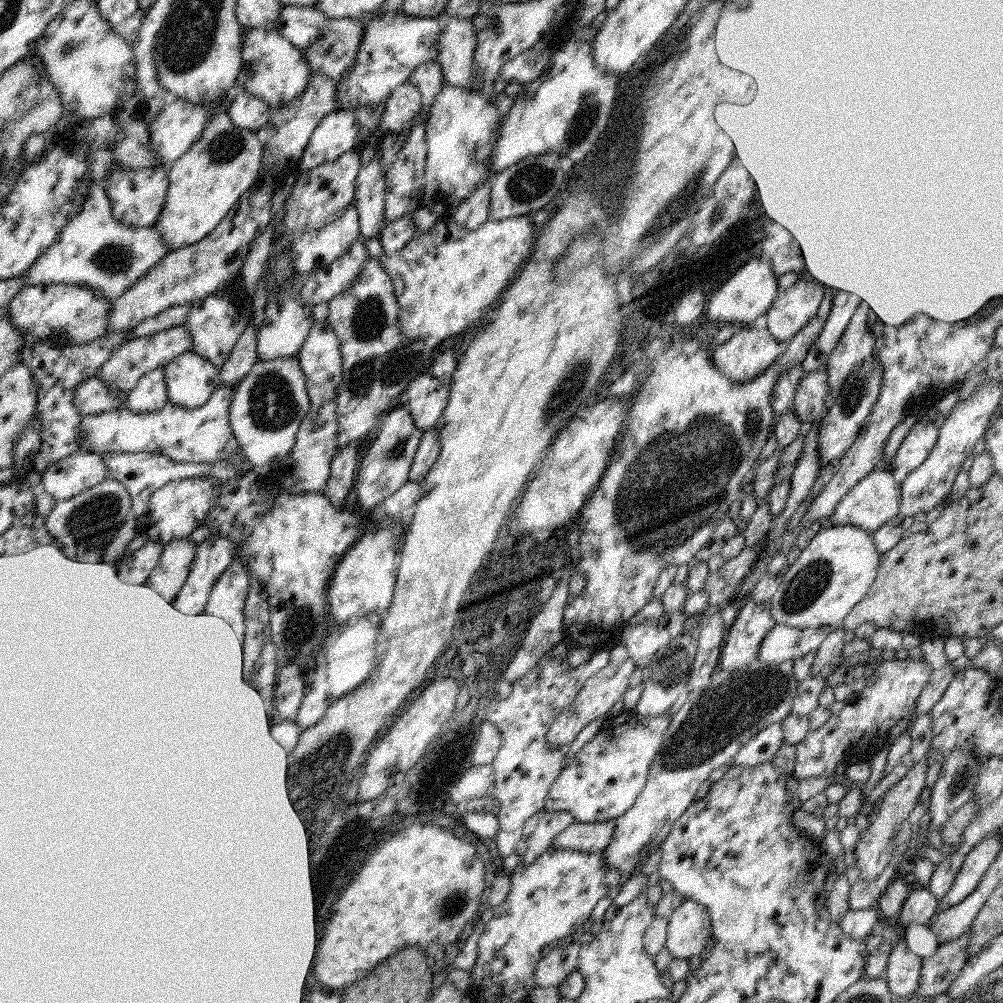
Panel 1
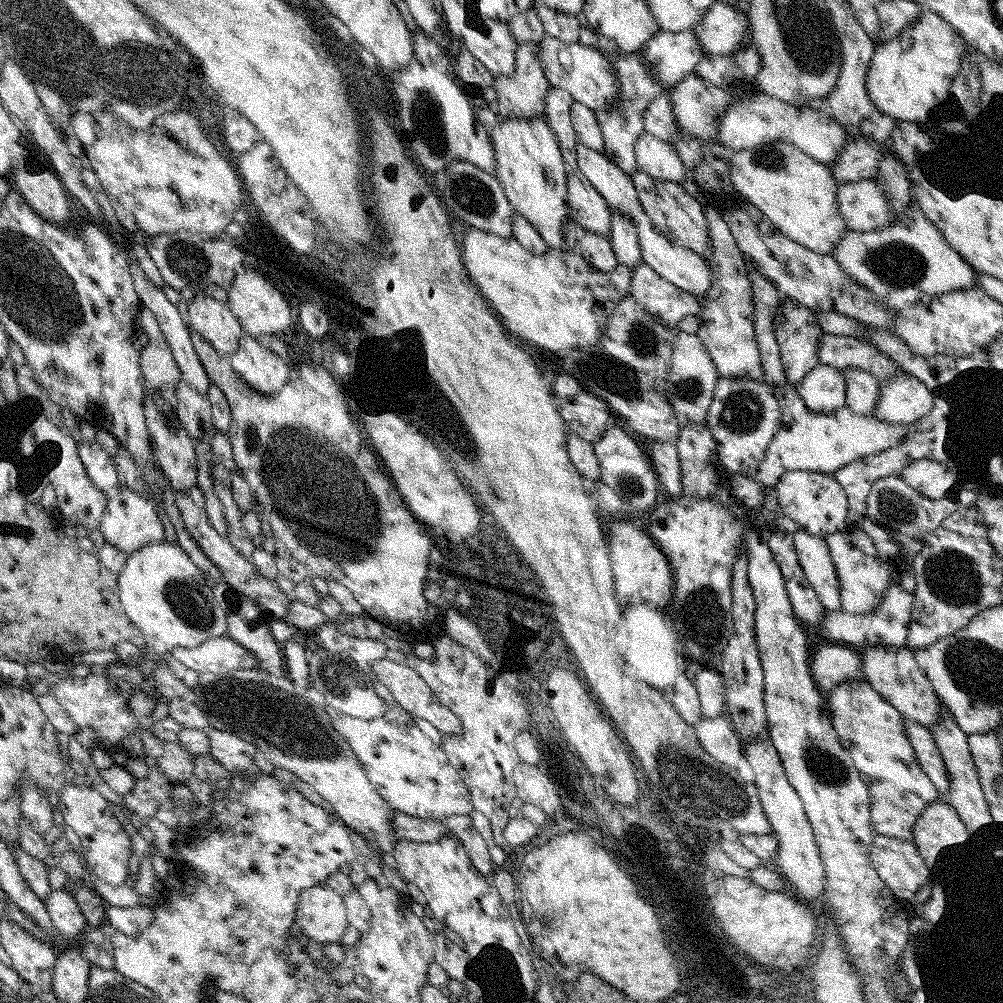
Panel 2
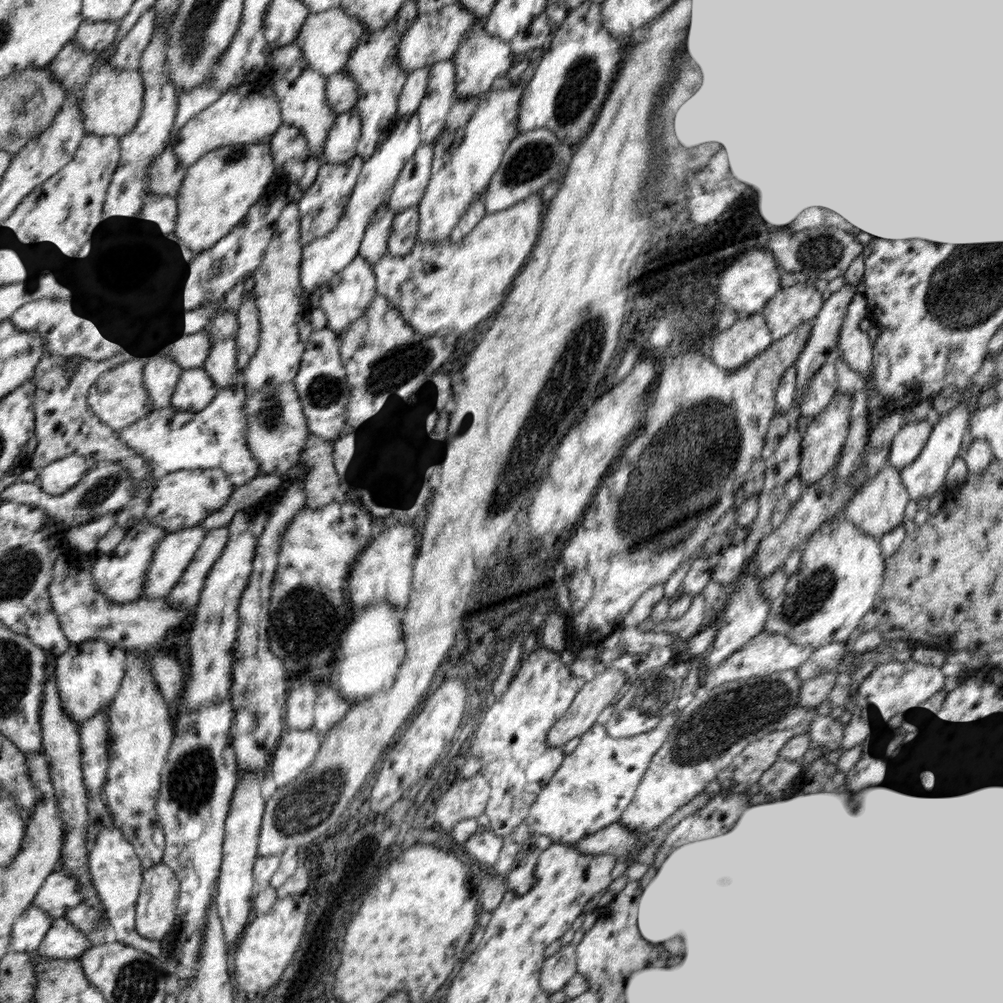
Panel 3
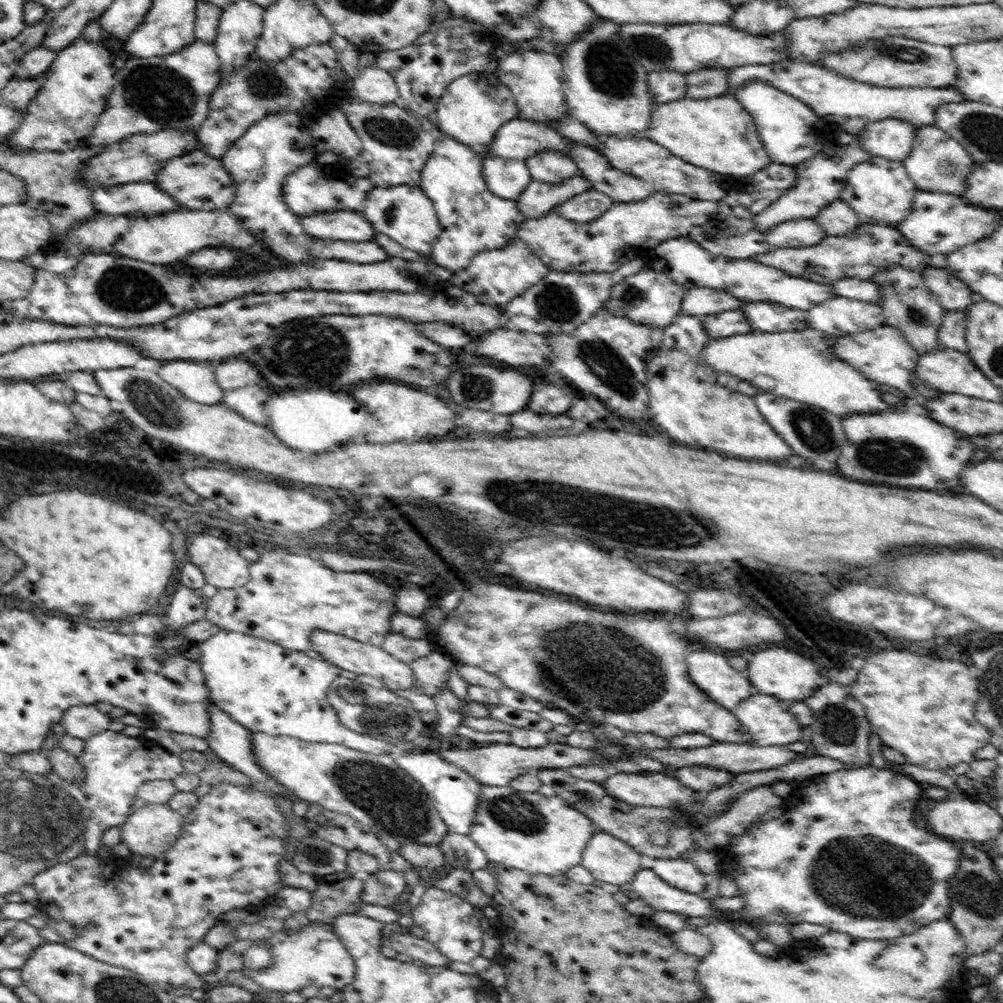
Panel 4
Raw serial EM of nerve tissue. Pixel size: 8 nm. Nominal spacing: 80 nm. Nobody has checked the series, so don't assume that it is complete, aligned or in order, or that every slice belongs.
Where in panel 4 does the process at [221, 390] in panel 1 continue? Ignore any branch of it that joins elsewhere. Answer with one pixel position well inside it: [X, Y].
[473, 221]

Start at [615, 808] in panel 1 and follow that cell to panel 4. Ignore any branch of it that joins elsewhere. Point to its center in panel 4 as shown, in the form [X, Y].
[274, 691]

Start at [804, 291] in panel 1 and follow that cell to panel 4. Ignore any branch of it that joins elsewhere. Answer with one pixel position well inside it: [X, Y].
[769, 722]

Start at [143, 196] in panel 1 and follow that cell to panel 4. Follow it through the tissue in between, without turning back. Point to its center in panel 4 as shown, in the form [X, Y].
[665, 86]

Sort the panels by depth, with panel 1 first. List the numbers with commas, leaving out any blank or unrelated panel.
1, 2, 3, 4

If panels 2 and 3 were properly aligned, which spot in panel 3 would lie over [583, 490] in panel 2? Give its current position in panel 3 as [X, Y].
[430, 493]

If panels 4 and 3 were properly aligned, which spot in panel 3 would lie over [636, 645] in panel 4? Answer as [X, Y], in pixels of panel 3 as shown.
[679, 417]

